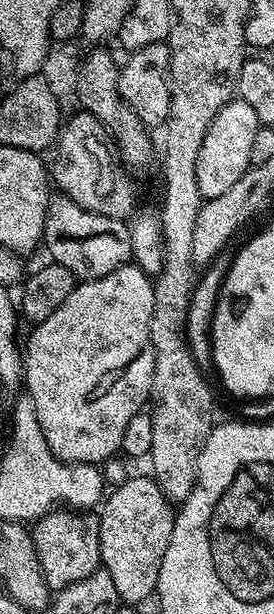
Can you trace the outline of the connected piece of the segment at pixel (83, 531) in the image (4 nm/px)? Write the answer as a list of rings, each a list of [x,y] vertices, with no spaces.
[[[49,512],[35,519],[30,533],[36,549],[36,559],[48,582],[49,591],[55,592],[90,576],[90,572],[101,569],[100,523],[88,512]]]

